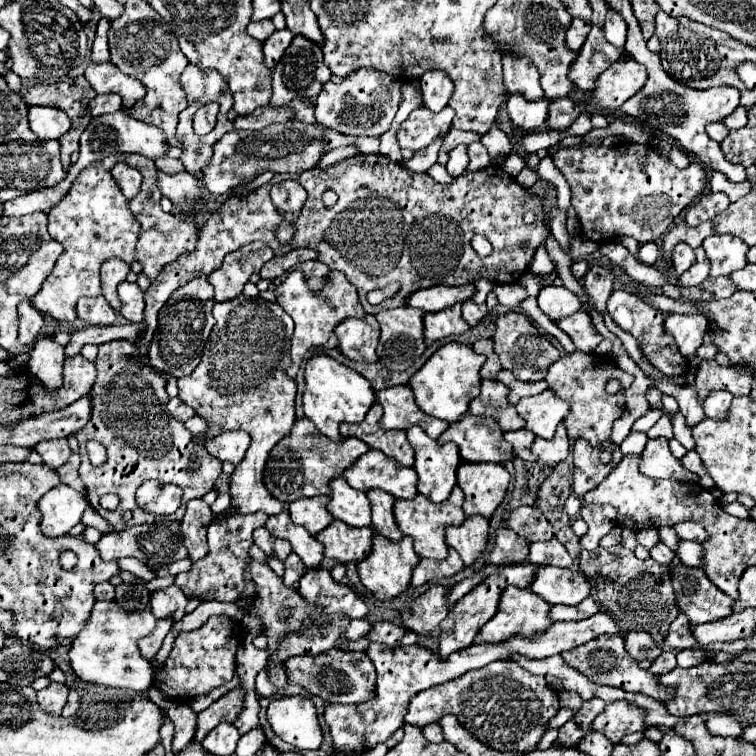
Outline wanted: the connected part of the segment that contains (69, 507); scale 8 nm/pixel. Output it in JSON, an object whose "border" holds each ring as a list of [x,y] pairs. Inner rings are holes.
{"border":[[[59,483],[51,491],[47,491],[37,503],[41,513],[41,533],[45,537],[65,535],[81,521],[81,515],[87,505],[89,503],[83,493],[71,489],[65,483]]]}

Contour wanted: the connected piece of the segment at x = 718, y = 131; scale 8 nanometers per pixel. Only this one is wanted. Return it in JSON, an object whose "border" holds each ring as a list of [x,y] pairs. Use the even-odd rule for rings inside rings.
{"border":[[[717,121],[717,123],[711,123],[711,125],[707,125],[707,133],[709,133],[709,137],[711,139],[717,141],[717,143],[721,143],[725,137],[727,137],[727,127],[721,123],[721,121]]]}

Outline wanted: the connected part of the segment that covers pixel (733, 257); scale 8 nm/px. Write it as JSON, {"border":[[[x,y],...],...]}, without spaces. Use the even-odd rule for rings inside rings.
{"border":[[[713,235],[703,241],[703,249],[711,261],[711,277],[731,275],[747,265],[749,247],[731,235]]]}

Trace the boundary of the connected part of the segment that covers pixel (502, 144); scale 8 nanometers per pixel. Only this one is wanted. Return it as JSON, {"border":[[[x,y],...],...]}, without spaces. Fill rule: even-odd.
{"border":[[[495,123],[493,129],[491,129],[487,135],[483,135],[483,139],[479,139],[479,141],[487,147],[489,157],[491,157],[491,163],[497,163],[497,161],[507,159],[507,157],[511,155],[511,151],[513,151],[513,143],[511,143],[511,141],[507,139],[507,135],[499,129],[497,123]]]}

